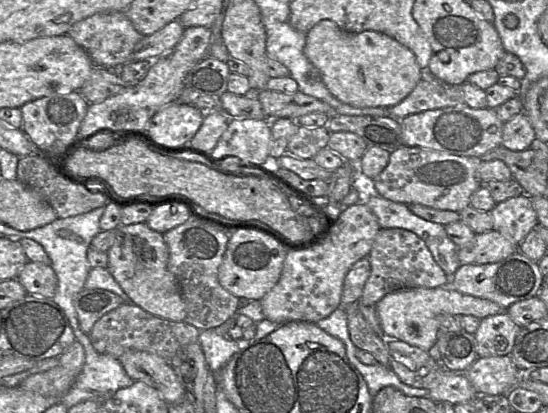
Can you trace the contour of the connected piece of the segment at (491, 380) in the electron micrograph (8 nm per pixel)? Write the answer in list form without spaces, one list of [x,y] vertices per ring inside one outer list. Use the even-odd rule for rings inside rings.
[[[506,355],[478,357],[464,374],[478,395],[507,395],[518,384],[521,372]]]

